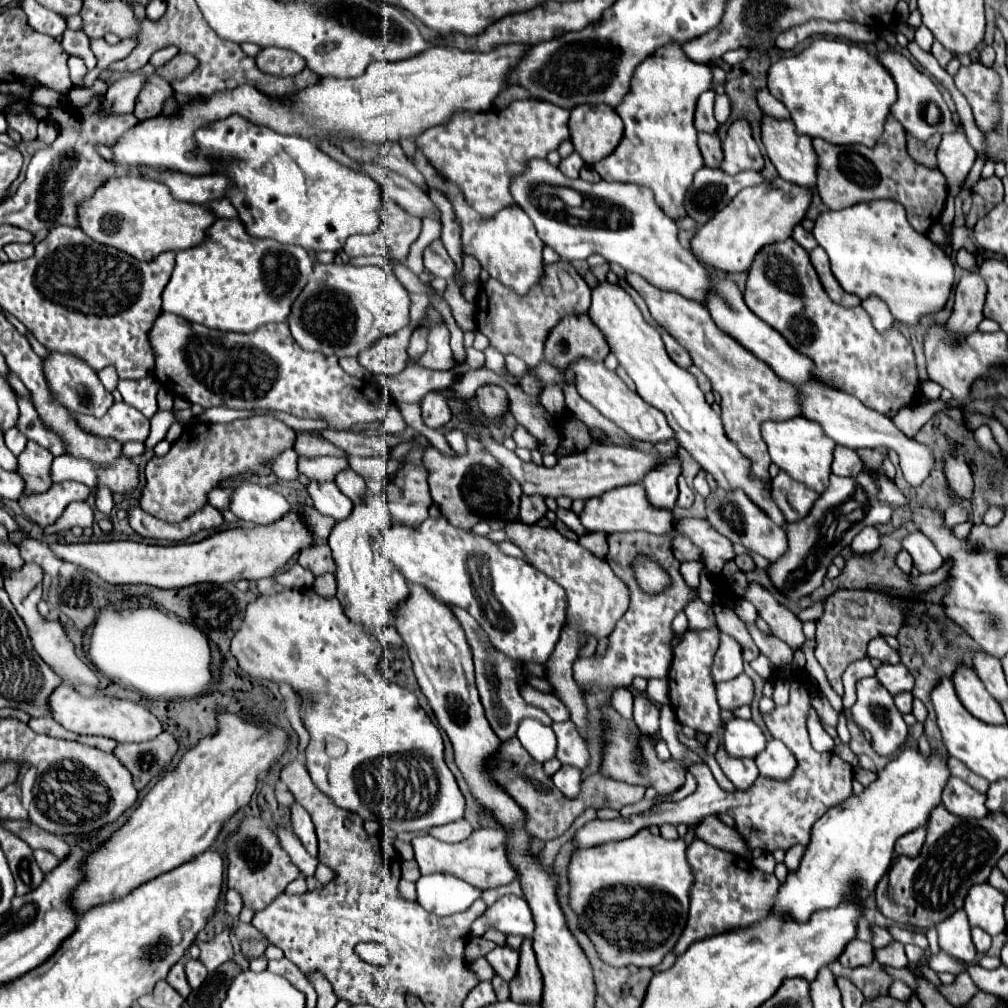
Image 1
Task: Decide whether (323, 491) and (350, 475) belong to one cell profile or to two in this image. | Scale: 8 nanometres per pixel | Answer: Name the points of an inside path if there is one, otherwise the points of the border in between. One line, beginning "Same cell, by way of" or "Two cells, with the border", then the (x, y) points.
Two cells, with the border (335, 481), (338, 485), (338, 488), (346, 496), (348, 496), (348, 498), (350, 498), (350, 500), (352, 500), (353, 503)

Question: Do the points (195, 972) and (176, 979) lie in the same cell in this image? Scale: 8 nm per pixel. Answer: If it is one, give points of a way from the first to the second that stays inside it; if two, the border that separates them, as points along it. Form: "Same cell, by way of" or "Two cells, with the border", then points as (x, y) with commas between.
Two cells, with the border (186, 958), (185, 975), (189, 987), (191, 987), (192, 990)

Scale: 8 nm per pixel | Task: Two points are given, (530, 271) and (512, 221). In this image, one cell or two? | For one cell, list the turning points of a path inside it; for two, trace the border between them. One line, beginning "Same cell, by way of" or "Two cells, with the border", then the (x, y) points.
Same cell, by way of (515, 248)

